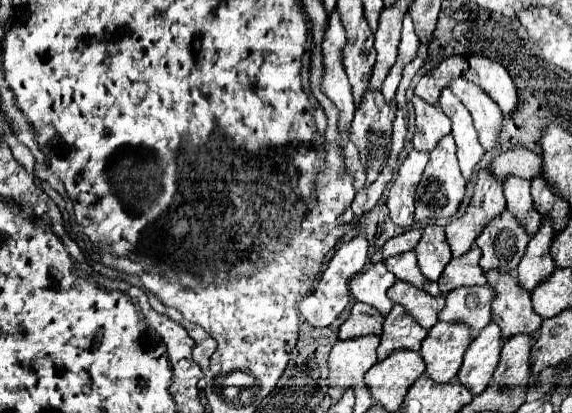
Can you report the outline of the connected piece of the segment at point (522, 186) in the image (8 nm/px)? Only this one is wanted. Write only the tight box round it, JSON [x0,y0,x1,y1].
[503,177,541,237]

